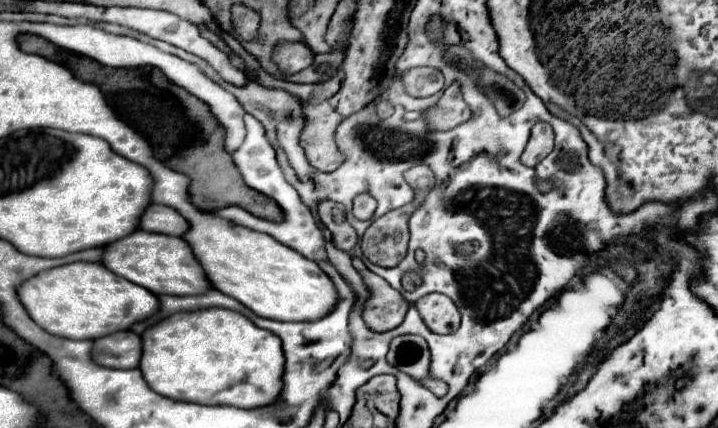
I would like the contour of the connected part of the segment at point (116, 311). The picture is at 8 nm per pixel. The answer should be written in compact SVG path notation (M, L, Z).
M81 261L55 267L51 271L39 273L37 277L31 277L29 281L25 281L25 285L21 285L21 303L25 305L33 321L37 321L37 325L41 325L47 333L53 333L65 339L91 339L91 341L95 341L97 337L117 333L117 331L125 331L131 325L145 321L159 311L159 299L151 291L123 277L117 277L113 271L105 269L105 265L101 263L81 263Z

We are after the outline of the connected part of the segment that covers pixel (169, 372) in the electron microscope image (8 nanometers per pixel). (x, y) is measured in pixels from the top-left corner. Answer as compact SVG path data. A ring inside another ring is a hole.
M201 309L193 313L183 313L181 317L163 319L161 323L149 327L141 337L145 341L145 357L141 357L139 369L143 377L147 373L147 383L153 387L153 391L169 399L181 399L201 405L231 405L241 409L257 409L275 403L281 395L285 371L281 339L277 339L271 331L253 325L247 317L235 311Z

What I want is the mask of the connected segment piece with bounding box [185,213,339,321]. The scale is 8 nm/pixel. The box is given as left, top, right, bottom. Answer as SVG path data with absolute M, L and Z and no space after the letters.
M201 213L195 221L189 223L189 237L185 237L185 241L189 241L189 245L193 245L193 251L197 251L197 257L201 257L201 265L209 269L209 277L213 277L213 287L237 299L259 317L273 321L319 321L321 317L327 317L339 303L339 293L331 277L323 269L319 269L315 261L279 243L271 235L233 225L213 213Z

